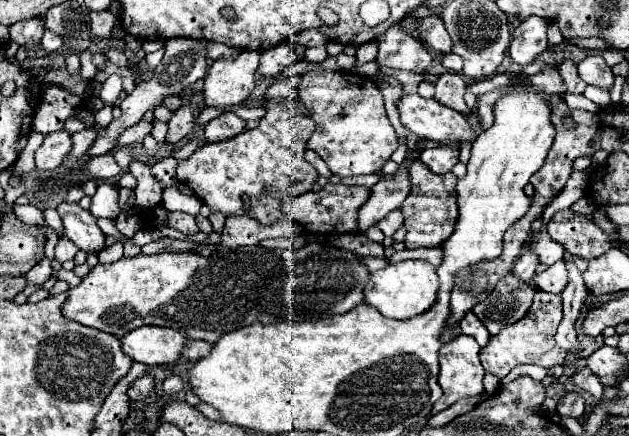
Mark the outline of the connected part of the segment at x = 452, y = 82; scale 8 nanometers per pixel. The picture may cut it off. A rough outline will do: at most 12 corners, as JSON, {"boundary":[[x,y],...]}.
{"boundary":[[460,73],[438,75],[436,101],[470,115],[462,95],[466,91]]}

